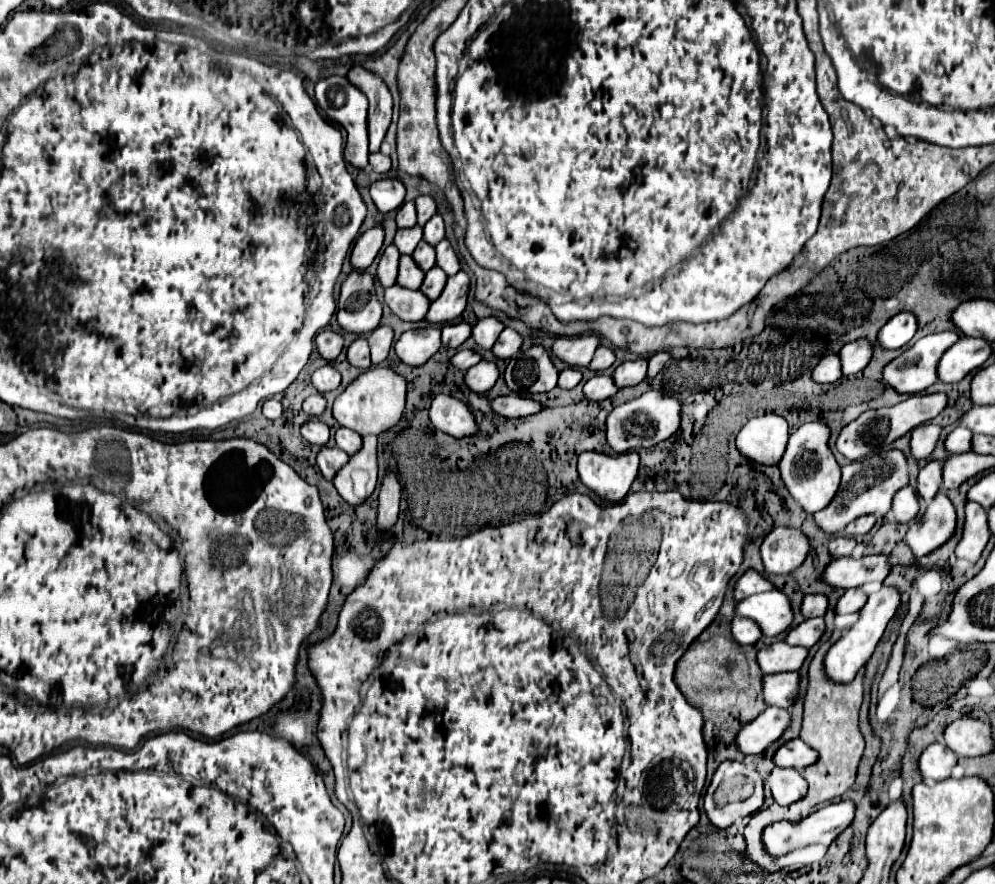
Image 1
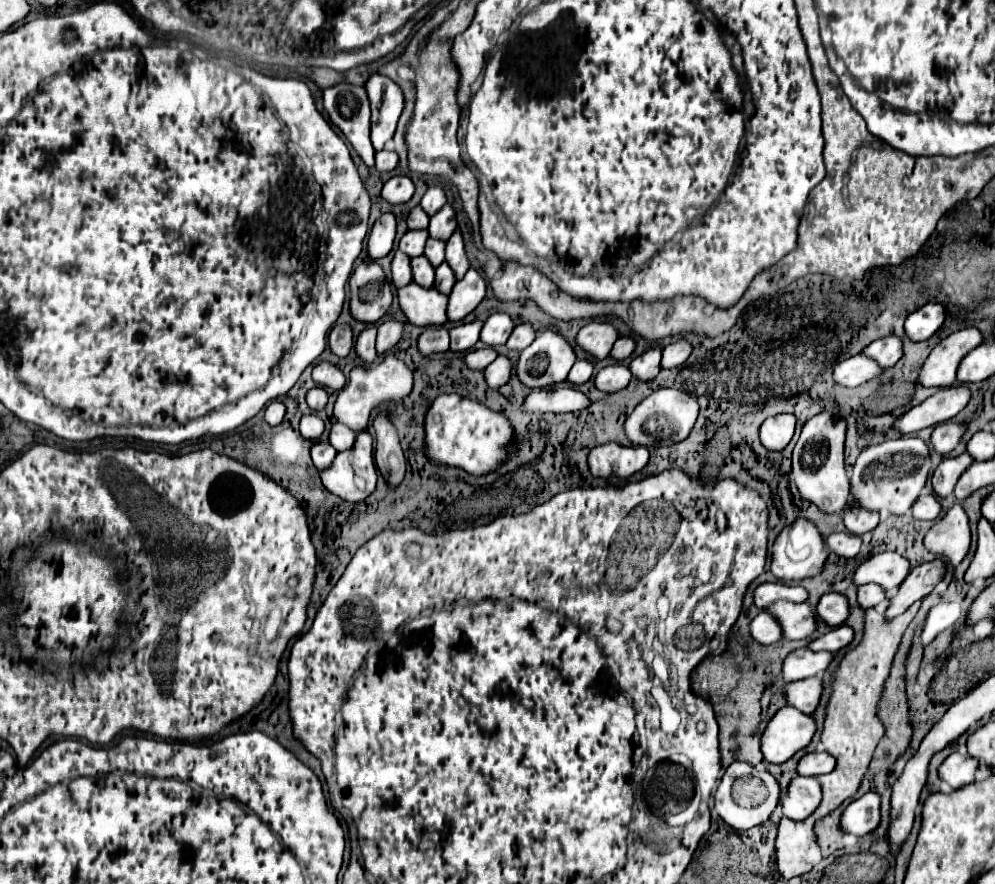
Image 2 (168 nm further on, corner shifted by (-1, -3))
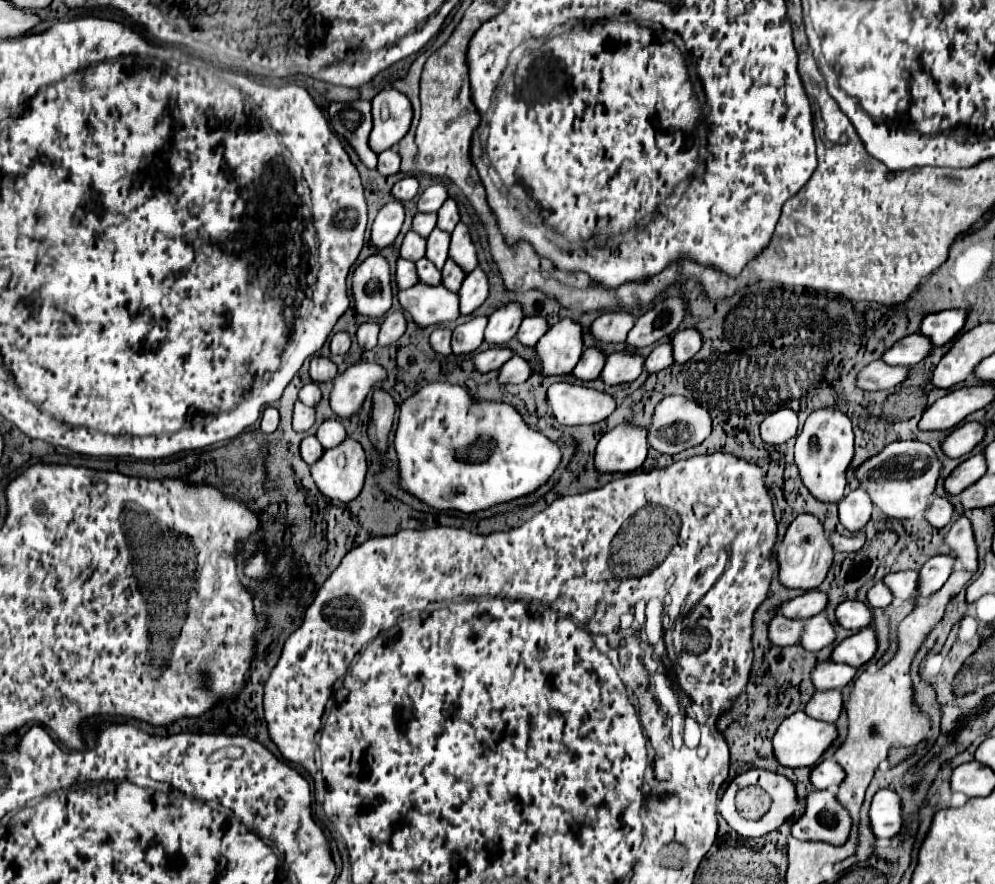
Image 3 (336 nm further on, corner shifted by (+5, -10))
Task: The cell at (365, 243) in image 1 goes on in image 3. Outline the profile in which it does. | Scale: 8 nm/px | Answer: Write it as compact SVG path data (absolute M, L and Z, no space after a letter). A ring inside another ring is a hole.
M390 201L388 205L384 205L378 211L378 215L376 215L374 223L372 223L372 229L370 229L372 245L376 249L388 247L396 239L396 235L400 233L402 221L404 221L404 207L402 207L402 203Z

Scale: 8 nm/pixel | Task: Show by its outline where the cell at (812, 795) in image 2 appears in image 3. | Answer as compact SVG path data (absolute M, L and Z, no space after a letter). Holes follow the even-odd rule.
M836 789L810 791L804 809L792 821L792 837L810 841L820 839L842 845L850 831L850 815L834 801Z

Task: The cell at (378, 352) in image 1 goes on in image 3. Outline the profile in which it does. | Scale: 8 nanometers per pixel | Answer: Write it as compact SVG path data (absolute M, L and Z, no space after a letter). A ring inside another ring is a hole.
M398 311L398 313L388 313L384 315L382 323L380 323L380 335L378 335L378 345L380 347L386 347L386 345L392 345L396 343L406 331L406 319L404 319L404 313Z

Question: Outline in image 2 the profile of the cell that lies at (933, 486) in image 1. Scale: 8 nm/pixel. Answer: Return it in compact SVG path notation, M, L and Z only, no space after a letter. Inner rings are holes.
M968 452L956 456L956 458L944 458L942 464L934 470L932 476L932 486L936 490L936 494L940 498L946 498L954 492L954 486L960 478L960 474L964 474L964 470L974 462L972 456L968 456Z

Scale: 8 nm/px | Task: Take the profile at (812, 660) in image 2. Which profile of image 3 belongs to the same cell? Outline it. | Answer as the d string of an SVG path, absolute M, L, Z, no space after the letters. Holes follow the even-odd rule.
M822 661L812 669L812 685L816 689L844 689L852 681L854 673L856 669L846 663Z

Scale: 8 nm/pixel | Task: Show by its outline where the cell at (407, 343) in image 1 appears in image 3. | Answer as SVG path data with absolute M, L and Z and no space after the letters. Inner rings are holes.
M438 327L432 335L430 335L430 347L438 353L438 355L444 355L448 357L452 351L450 351L450 337L452 337L452 331L448 327Z

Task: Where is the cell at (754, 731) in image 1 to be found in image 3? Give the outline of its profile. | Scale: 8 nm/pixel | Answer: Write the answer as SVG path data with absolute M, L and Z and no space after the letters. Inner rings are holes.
M796 711L786 717L772 737L774 757L784 767L812 767L836 739L836 725Z

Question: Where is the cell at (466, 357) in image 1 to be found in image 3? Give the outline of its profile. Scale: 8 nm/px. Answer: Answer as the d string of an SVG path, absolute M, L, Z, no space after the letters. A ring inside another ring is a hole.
M492 347L484 353L478 353L474 357L474 365L476 365L476 371L480 373L488 373L488 371L496 371L500 369L508 357L512 357L514 353L510 349L504 349L504 347Z

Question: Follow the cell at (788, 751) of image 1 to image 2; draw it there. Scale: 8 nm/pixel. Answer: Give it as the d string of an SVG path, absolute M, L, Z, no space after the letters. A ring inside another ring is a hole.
M810 752L798 762L800 776L822 776L836 768L836 758L826 752Z

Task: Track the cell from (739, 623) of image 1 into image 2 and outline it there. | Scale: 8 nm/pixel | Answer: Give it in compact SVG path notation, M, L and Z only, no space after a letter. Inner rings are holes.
M760 612L750 624L750 632L760 644L774 644L774 642L782 640L780 624L776 622L776 618L770 612Z

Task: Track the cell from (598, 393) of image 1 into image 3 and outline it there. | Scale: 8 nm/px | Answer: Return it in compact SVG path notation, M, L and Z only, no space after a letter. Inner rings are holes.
M634 351L612 353L606 359L606 365L600 373L600 379L604 381L604 385L632 383L634 379L638 379L642 369L644 369L644 357L636 355Z

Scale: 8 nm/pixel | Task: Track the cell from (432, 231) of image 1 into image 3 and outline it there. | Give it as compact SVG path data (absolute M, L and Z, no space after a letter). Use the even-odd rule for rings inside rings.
M446 199L444 205L438 211L438 223L436 223L436 227L446 231L446 233L452 233L452 229L456 227L458 221L460 221L460 215L458 215L458 207L456 207L454 199Z

